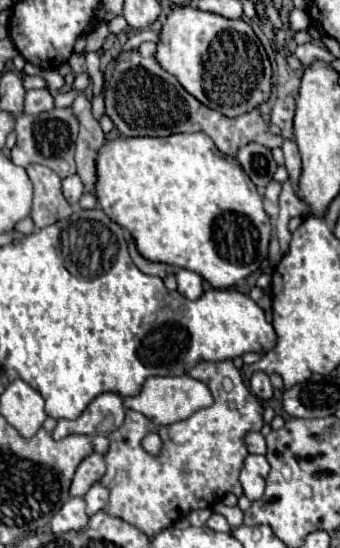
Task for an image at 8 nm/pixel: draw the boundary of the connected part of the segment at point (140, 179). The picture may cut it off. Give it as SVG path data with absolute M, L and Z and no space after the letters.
M206 134L106 140L96 154L96 198L108 218L132 234L146 260L198 272L214 288L234 286L240 278L258 270L268 256L272 224L262 208L262 196L236 158L222 154Z

